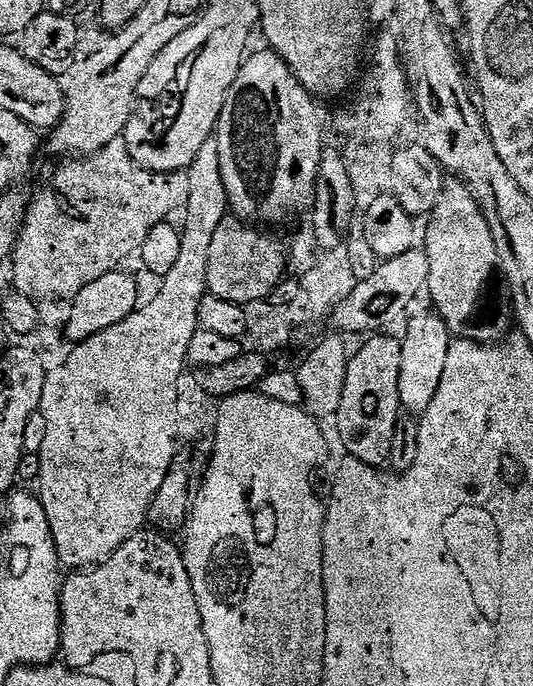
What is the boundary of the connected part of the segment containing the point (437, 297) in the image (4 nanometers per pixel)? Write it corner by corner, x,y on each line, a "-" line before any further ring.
448,178
444,181
444,189
441,194
438,195
438,202
434,206
431,215
427,217
426,223
428,223
428,229
423,229
422,232
422,247
426,258
430,262
430,274
428,275
428,286
426,289
426,296
432,299
435,315
439,316
448,326
449,333
453,337
461,340
474,340
478,344
494,344
503,341
505,337
509,335
510,327
508,328
508,320
510,324
510,316
506,311
506,304
500,301
500,292
496,289
496,280
498,284
498,277
501,275
500,259
498,258
498,246
494,246
494,234
490,234
490,226
486,222
486,218
482,214
482,210
478,206
478,202
474,198
474,194
470,194
470,190
465,184
455,178

